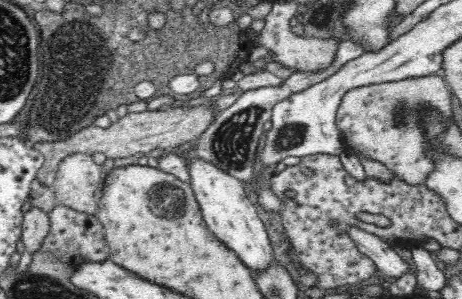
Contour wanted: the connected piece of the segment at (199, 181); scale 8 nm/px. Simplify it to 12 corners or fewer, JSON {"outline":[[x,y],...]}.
{"outline":[[192,153],[189,184],[209,230],[250,271],[274,261],[241,180]]}

